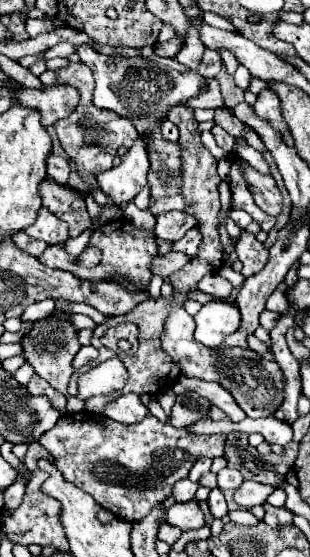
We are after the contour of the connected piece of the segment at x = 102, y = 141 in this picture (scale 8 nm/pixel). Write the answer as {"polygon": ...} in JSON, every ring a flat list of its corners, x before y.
{"polygon":[[81,62,69,64,67,68,57,68,55,74,57,74,55,84,73,86,73,88,79,90,79,104,75,106,75,110,67,118,55,122,53,128,57,132,57,138,59,138,61,146,63,146,63,150,67,152,67,156,77,162,81,178,83,180,91,180,97,172,109,170,111,168,111,160,117,154,117,148,125,140,135,140,139,136,139,132,137,132,137,128,133,126,131,120,115,116,113,112,107,112,107,110,99,110,99,108,95,108,91,104,91,92,93,92,95,82,93,82,91,70,85,64,81,64]]}

